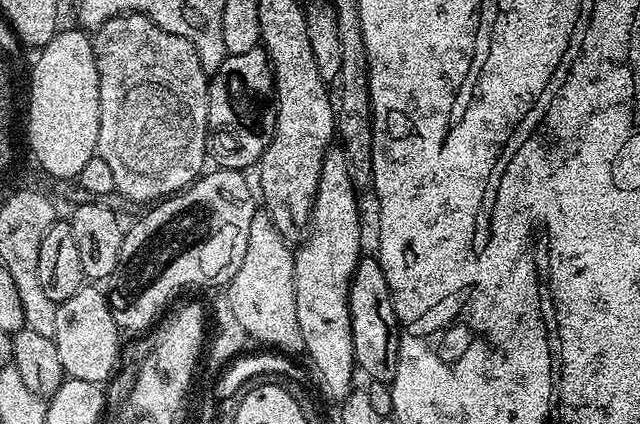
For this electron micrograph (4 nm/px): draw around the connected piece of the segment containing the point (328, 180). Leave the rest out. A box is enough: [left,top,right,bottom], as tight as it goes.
[294,149,362,401]

